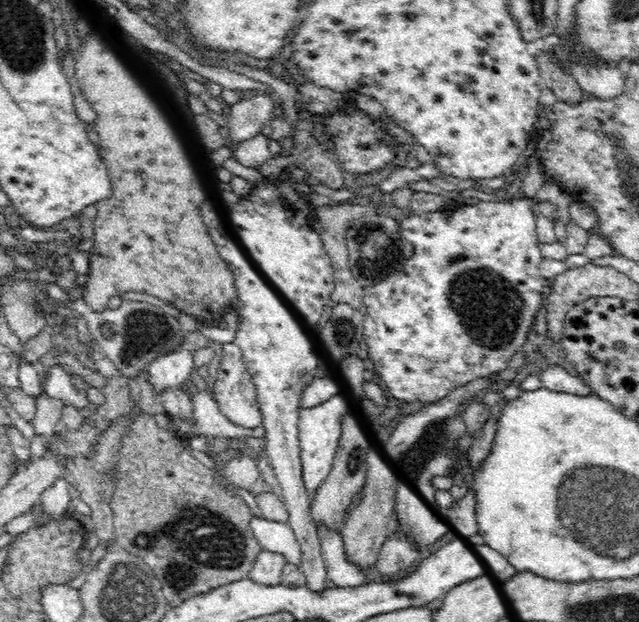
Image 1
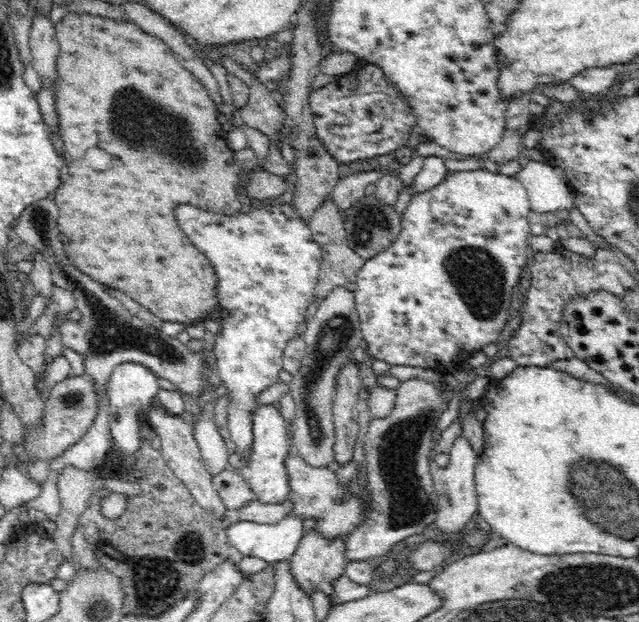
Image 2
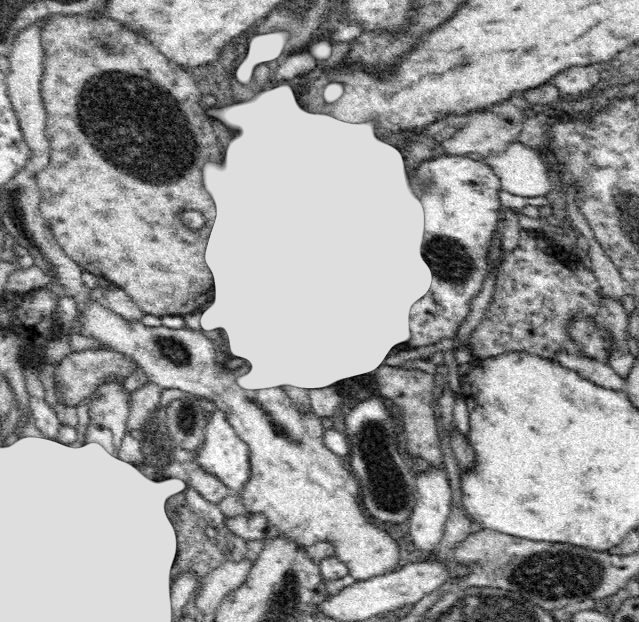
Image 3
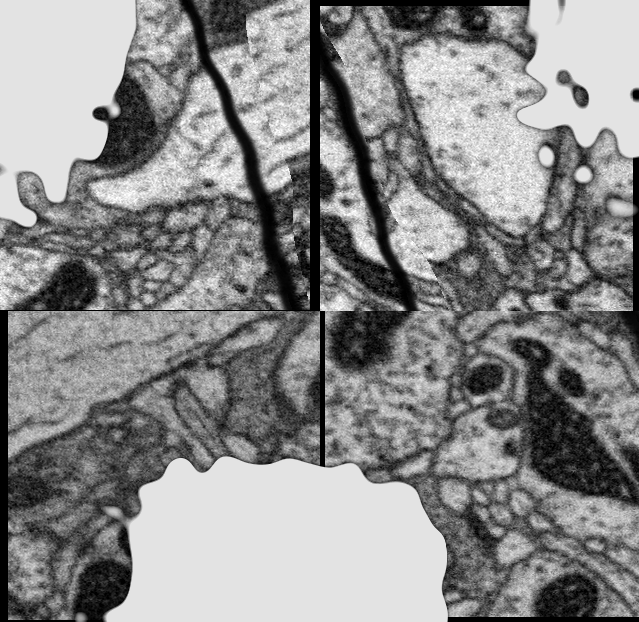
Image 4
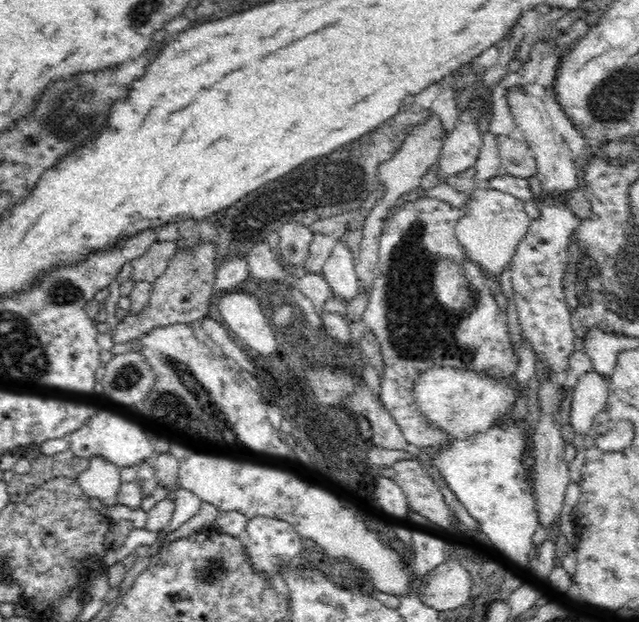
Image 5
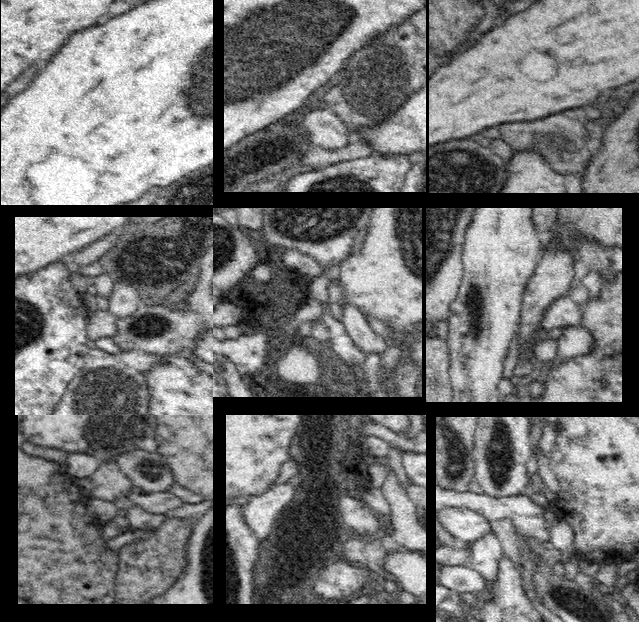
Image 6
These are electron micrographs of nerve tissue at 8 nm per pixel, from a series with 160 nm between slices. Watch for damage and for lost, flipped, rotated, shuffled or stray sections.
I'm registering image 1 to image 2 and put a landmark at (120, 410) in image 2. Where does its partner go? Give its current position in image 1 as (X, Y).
(133, 401)

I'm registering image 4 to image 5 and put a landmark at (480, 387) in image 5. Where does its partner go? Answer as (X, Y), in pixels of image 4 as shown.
(459, 58)

